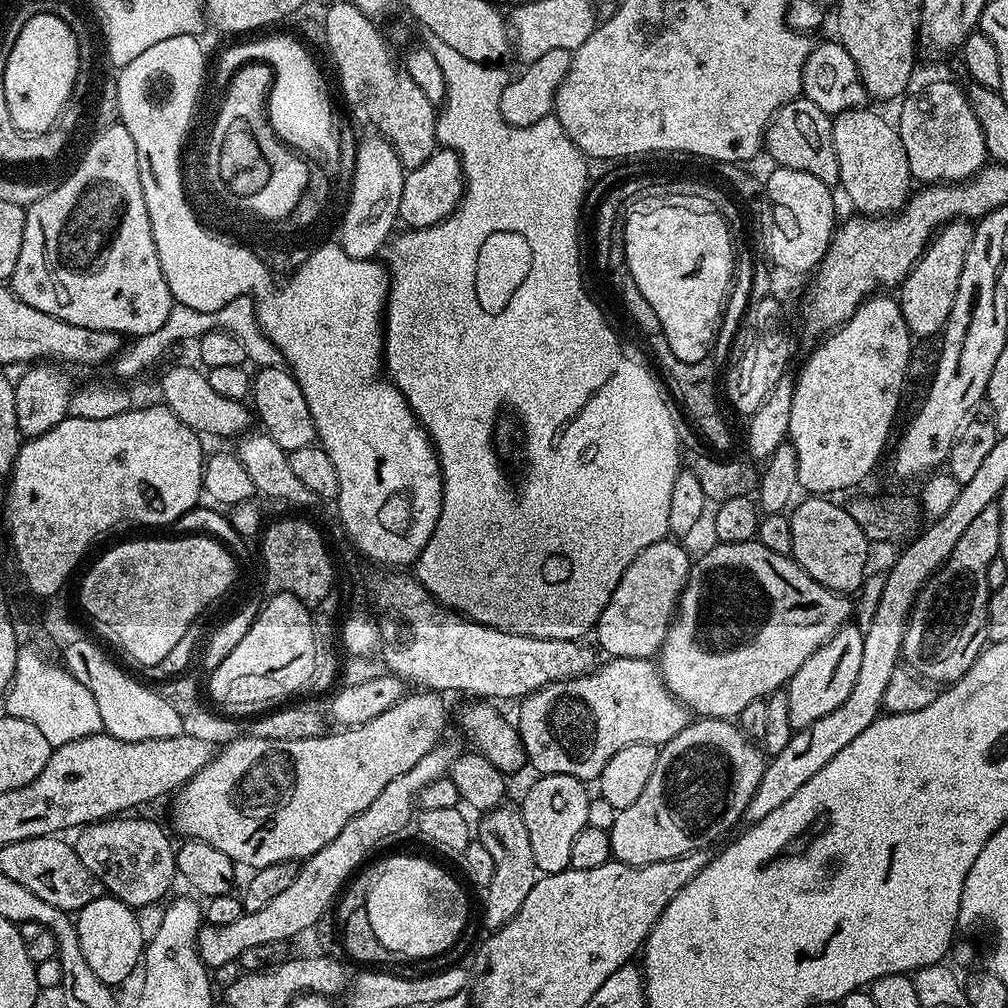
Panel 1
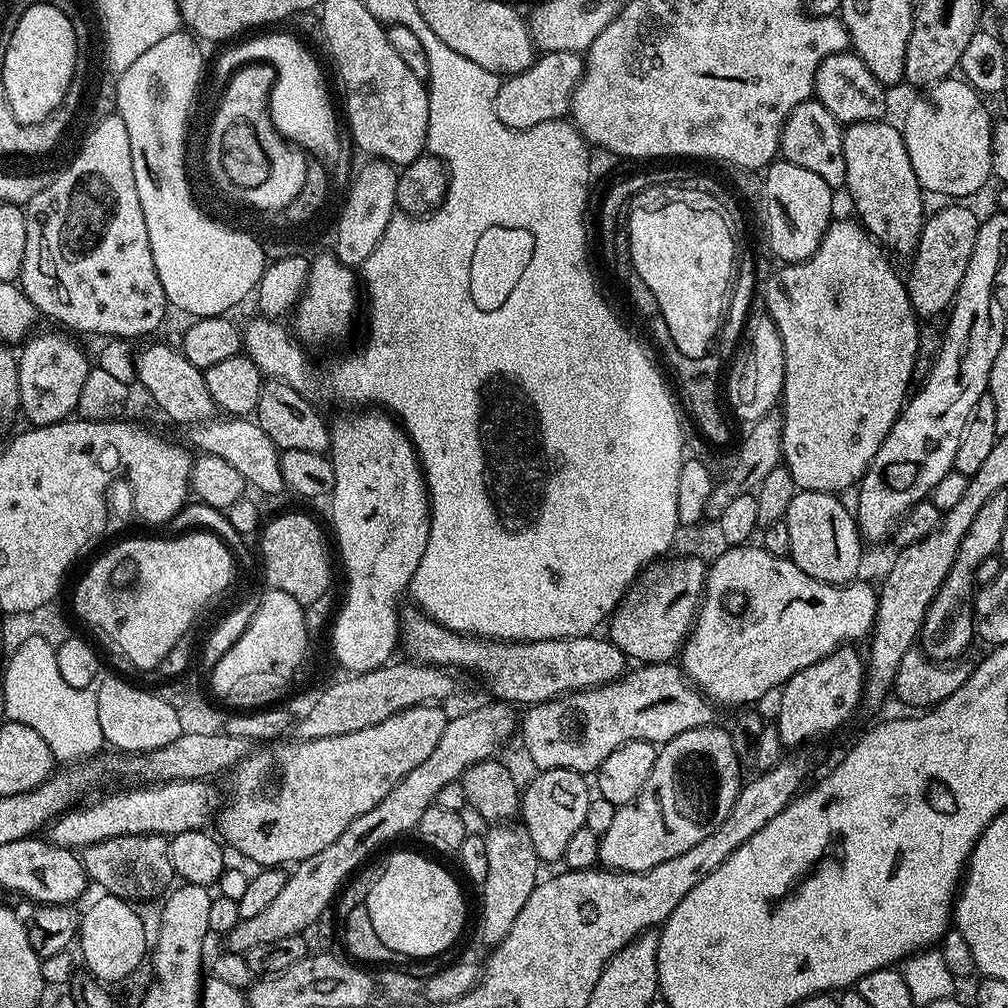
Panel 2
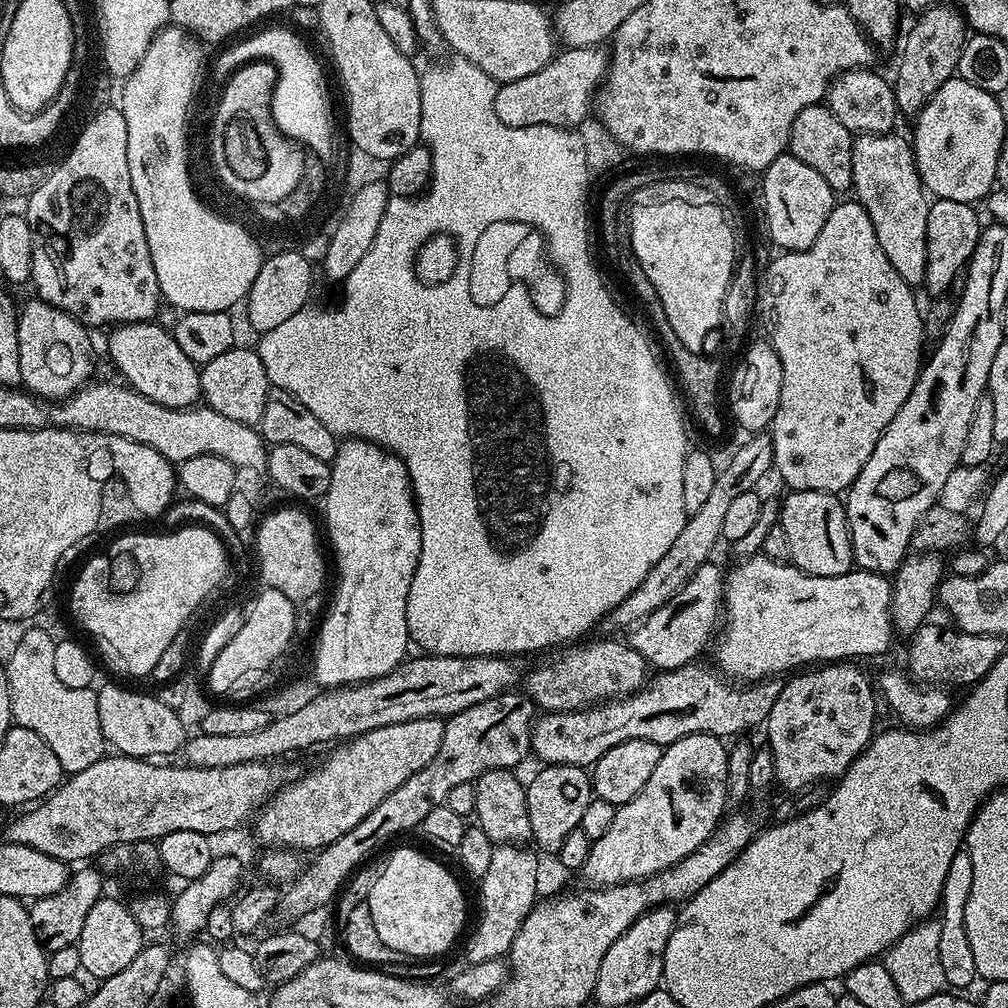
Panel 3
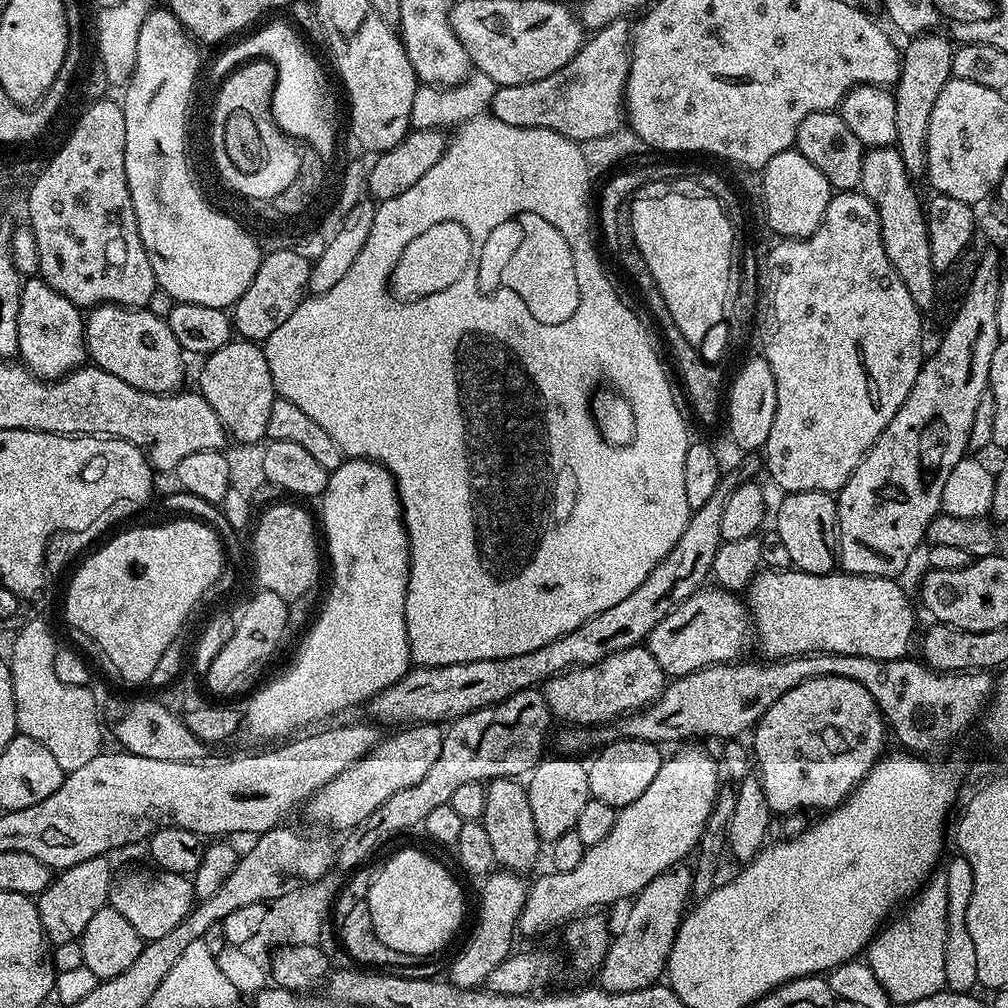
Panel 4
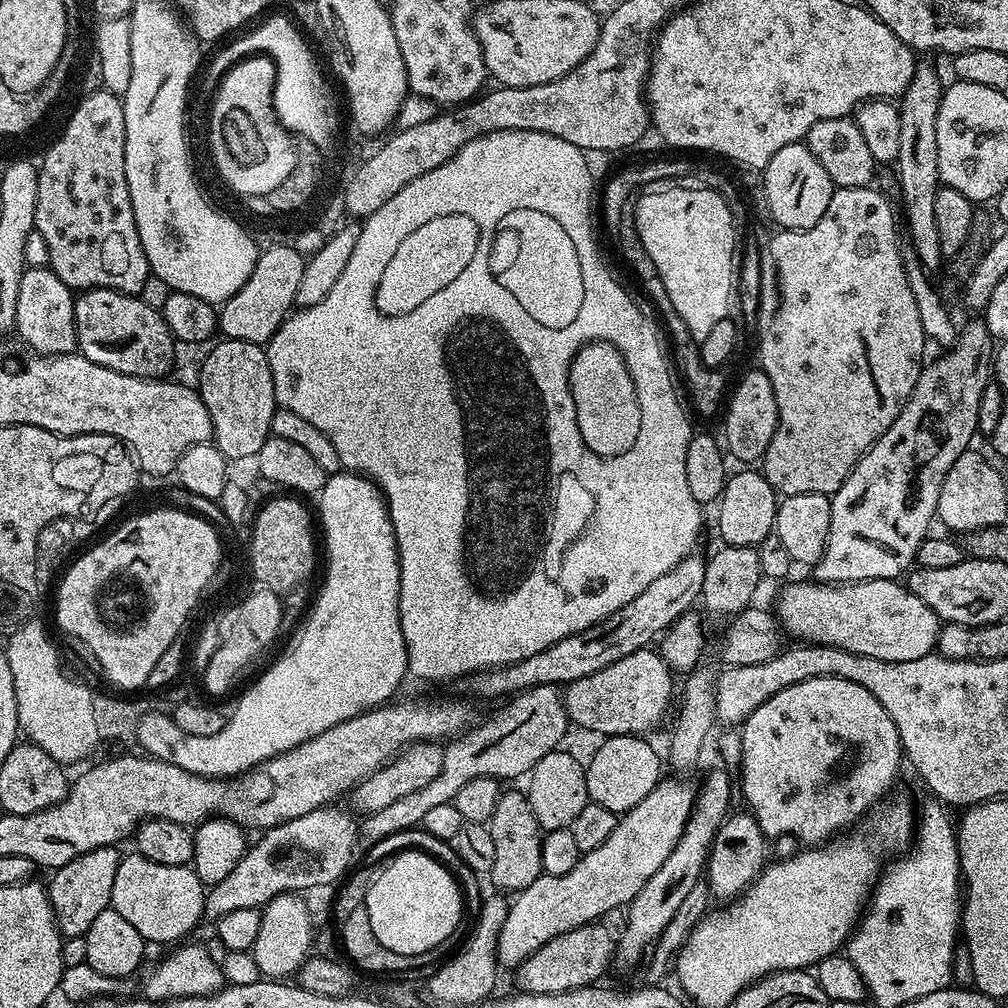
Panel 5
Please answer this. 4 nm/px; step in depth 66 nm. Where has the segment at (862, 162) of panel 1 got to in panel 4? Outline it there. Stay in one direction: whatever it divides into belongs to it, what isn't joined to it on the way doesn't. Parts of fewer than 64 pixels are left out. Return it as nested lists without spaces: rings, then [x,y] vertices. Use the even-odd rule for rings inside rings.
[[[871,148],[863,158],[862,178],[860,179],[860,190],[875,204],[879,212],[879,222],[882,226],[883,246],[886,247],[886,256],[890,259],[890,264],[894,266],[895,272],[902,282],[905,283],[906,290],[910,293],[910,298],[922,312],[930,312],[934,307],[935,288],[938,273],[933,266],[932,255],[930,254],[928,225],[924,206],[917,192],[914,190],[912,177],[902,162],[899,149],[891,148]]]

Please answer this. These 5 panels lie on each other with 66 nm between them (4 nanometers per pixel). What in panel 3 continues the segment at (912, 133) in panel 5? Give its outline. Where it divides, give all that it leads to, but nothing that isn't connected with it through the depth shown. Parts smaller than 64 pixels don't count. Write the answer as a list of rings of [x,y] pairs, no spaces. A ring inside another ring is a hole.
[[[930,6],[915,17],[916,25],[908,32],[904,40],[904,49],[900,52],[900,65],[896,68],[894,91],[896,107],[908,118],[916,117],[930,102],[930,98],[942,86],[942,82],[956,76],[958,58],[962,58],[962,46],[970,32],[966,27],[963,11],[959,7],[935,8]]]

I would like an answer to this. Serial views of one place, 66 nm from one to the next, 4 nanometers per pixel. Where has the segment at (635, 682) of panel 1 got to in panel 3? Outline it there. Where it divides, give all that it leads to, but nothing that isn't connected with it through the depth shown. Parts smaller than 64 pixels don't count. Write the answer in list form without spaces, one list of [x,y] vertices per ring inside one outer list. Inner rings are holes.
[[[693,662],[669,672],[657,671],[639,692],[605,700],[591,708],[581,708],[579,712],[541,715],[532,726],[531,755],[544,760],[540,762],[545,765],[573,764],[575,768],[584,768],[596,764],[598,758],[618,746],[618,742],[645,740],[667,746],[690,734],[736,738],[747,733],[744,732],[747,728],[756,728],[759,724],[761,727],[767,721],[774,702],[778,702],[782,687],[779,679],[737,686],[711,667],[699,668],[698,665]]]

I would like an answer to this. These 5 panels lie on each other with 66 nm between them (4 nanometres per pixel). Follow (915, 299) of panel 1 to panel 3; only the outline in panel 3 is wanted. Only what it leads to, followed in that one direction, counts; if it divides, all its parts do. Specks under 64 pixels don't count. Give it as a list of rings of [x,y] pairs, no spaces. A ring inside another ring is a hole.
[[[933,199],[929,203],[929,218],[926,223],[926,272],[923,282],[932,294],[944,294],[954,282],[954,276],[964,272],[968,260],[980,241],[982,223],[977,209],[966,202]]]

